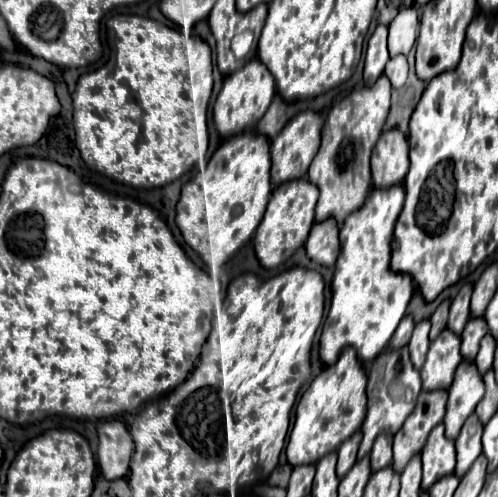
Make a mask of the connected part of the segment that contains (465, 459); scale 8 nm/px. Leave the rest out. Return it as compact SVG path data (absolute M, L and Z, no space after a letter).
M472 414L464 422L460 436L455 440L456 467L454 474L458 478L462 478L468 472L468 468L472 466L472 462L480 456L480 452L482 452L480 436L482 436L482 422L478 420L476 414Z

